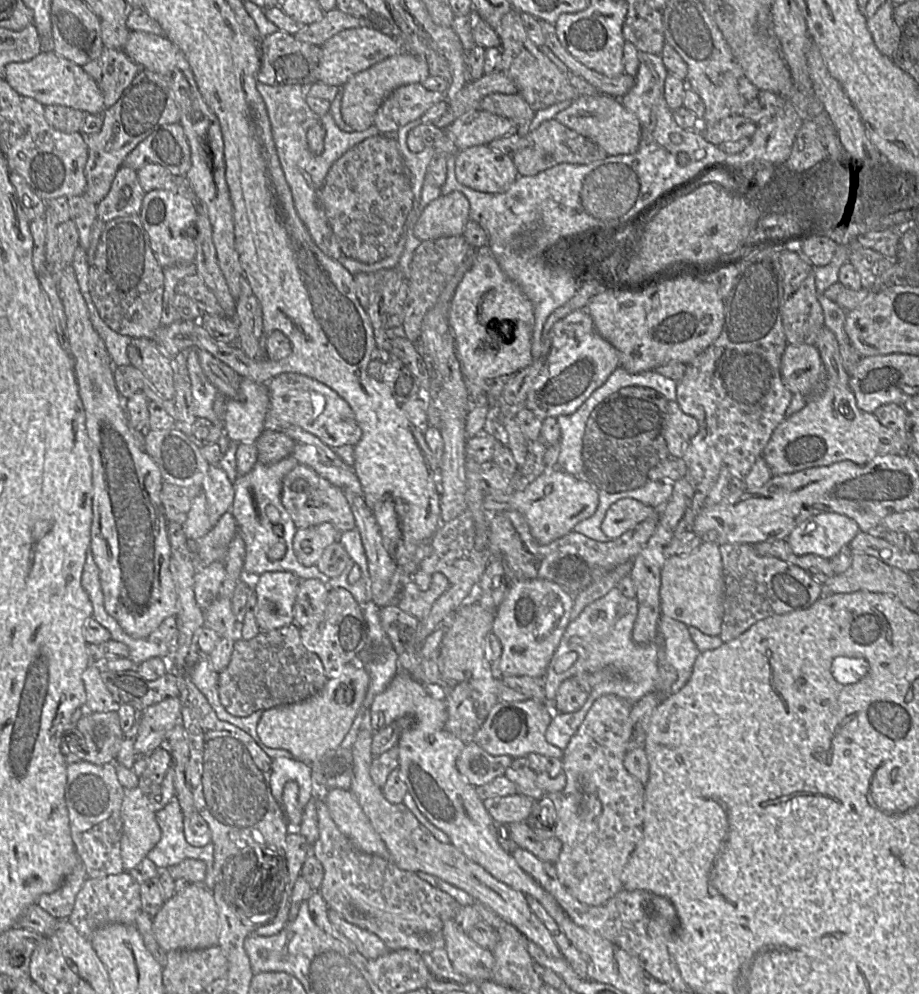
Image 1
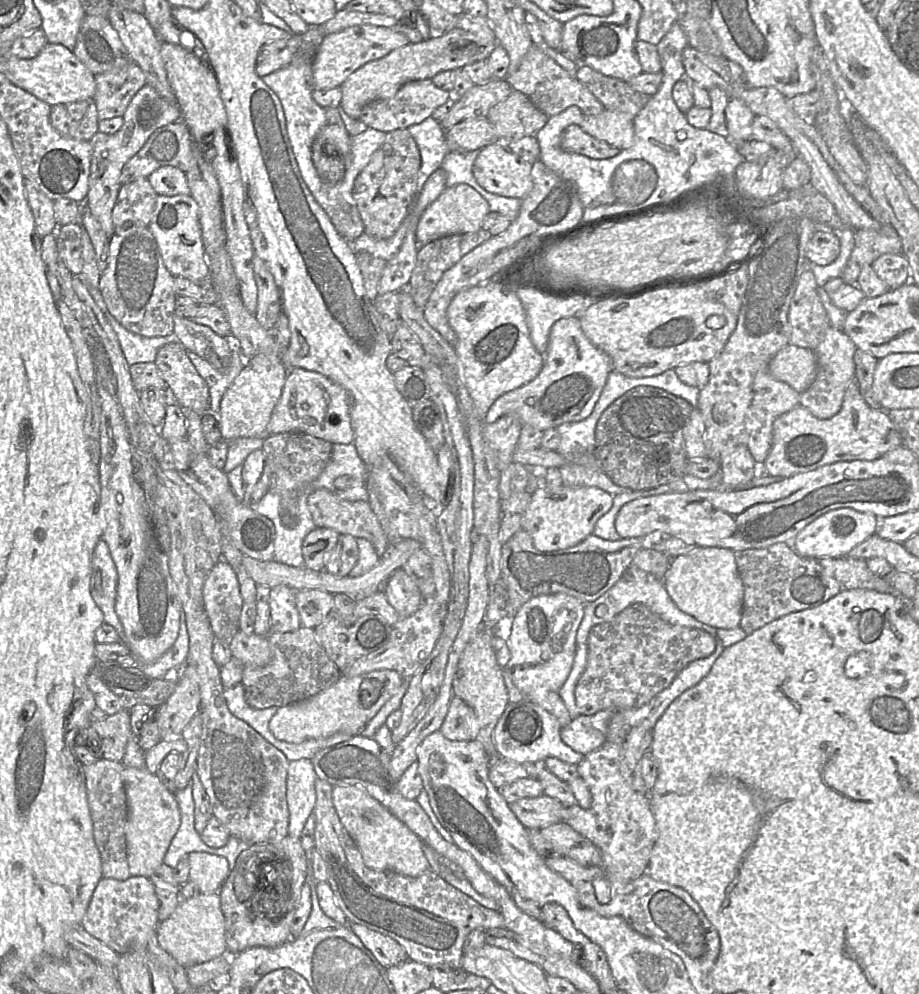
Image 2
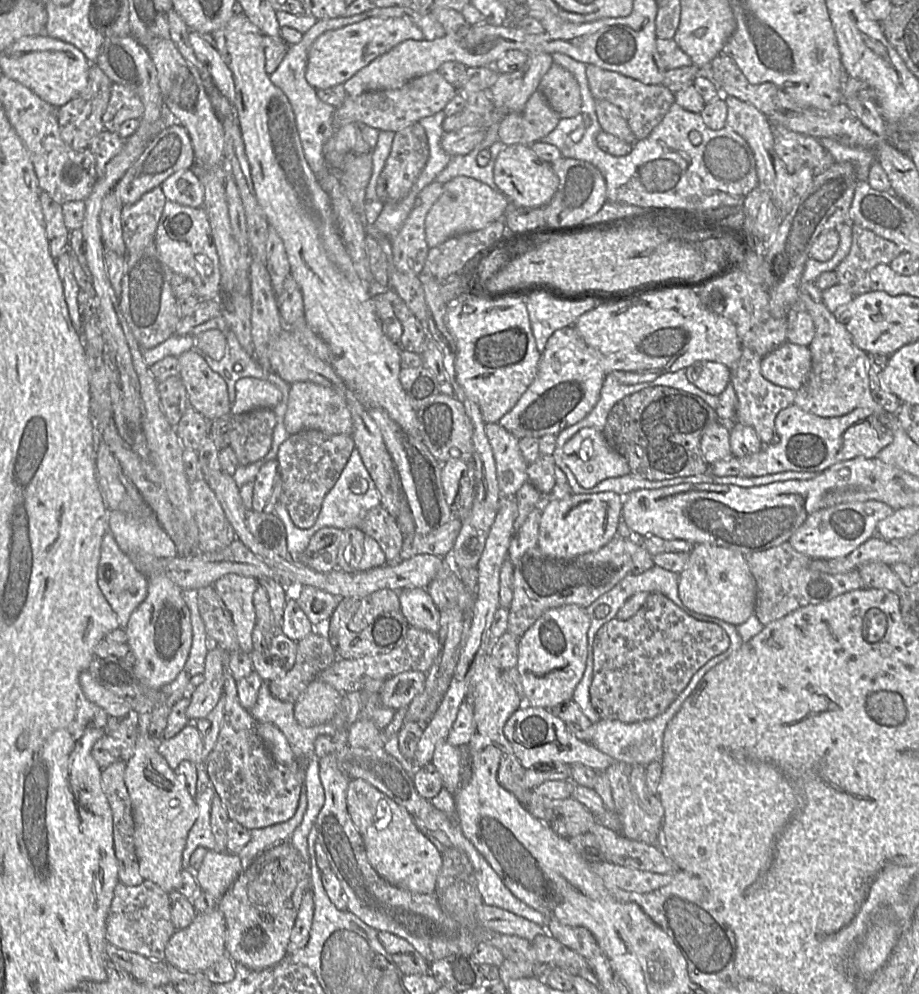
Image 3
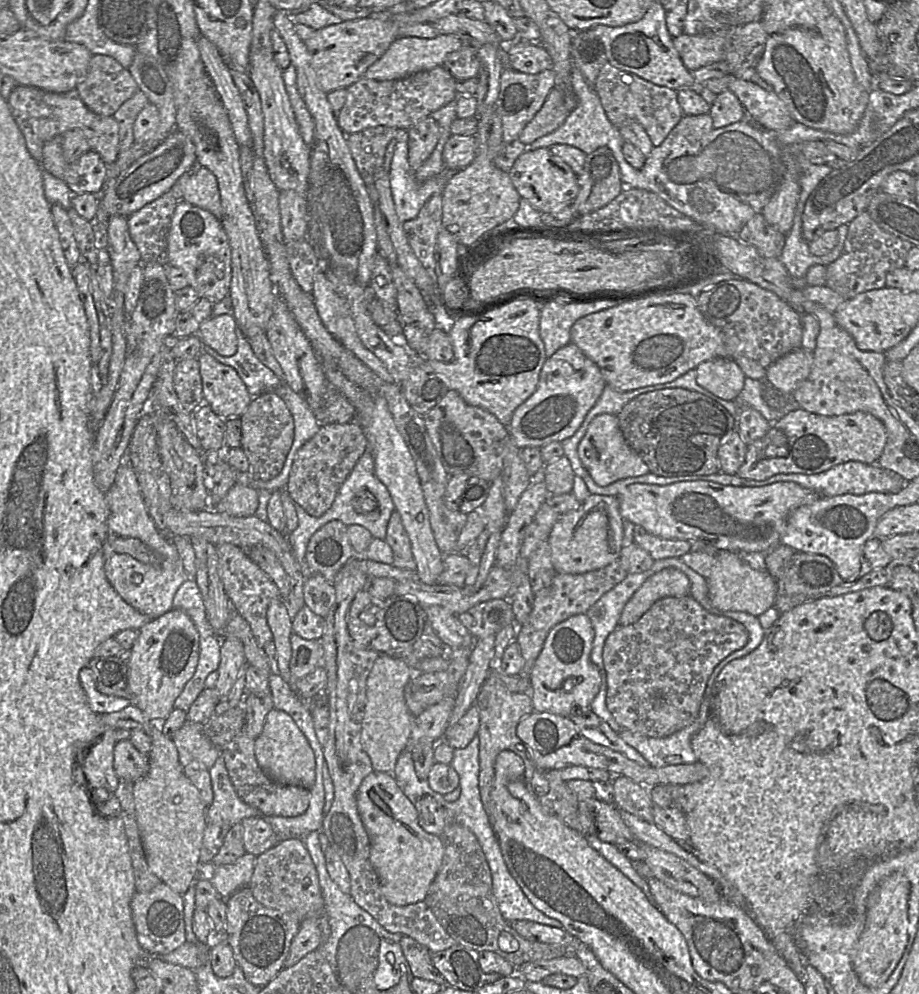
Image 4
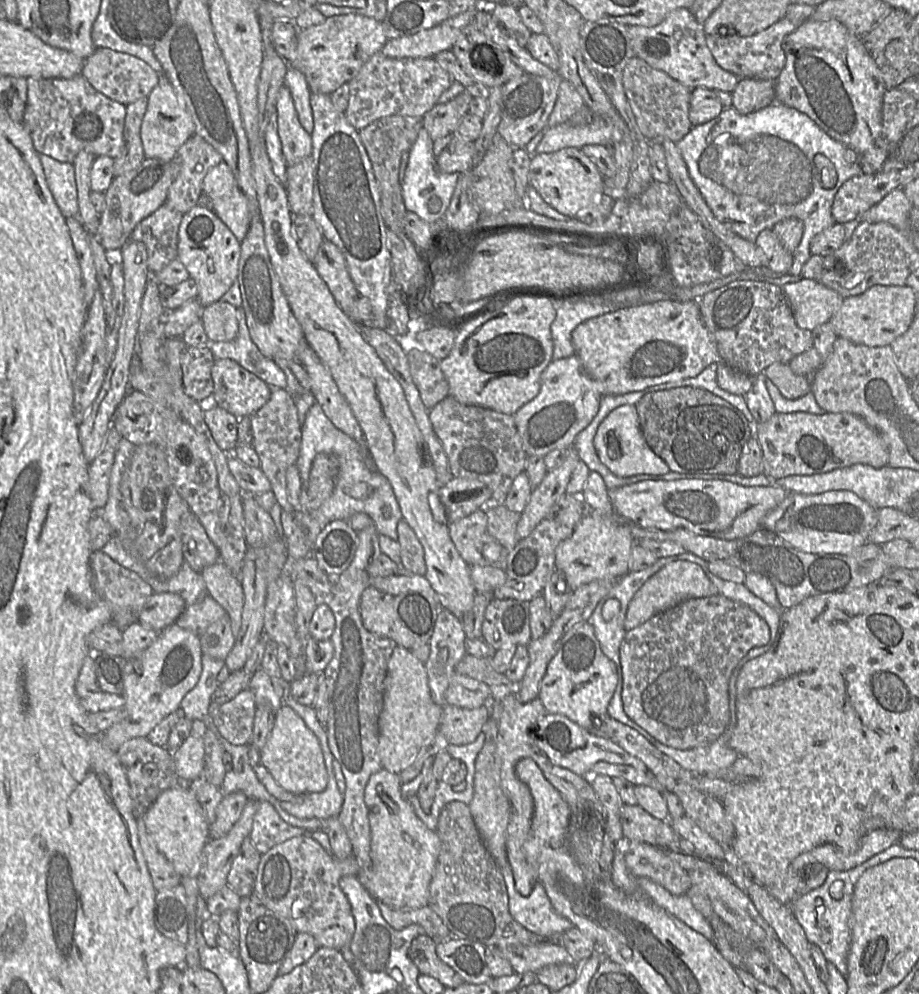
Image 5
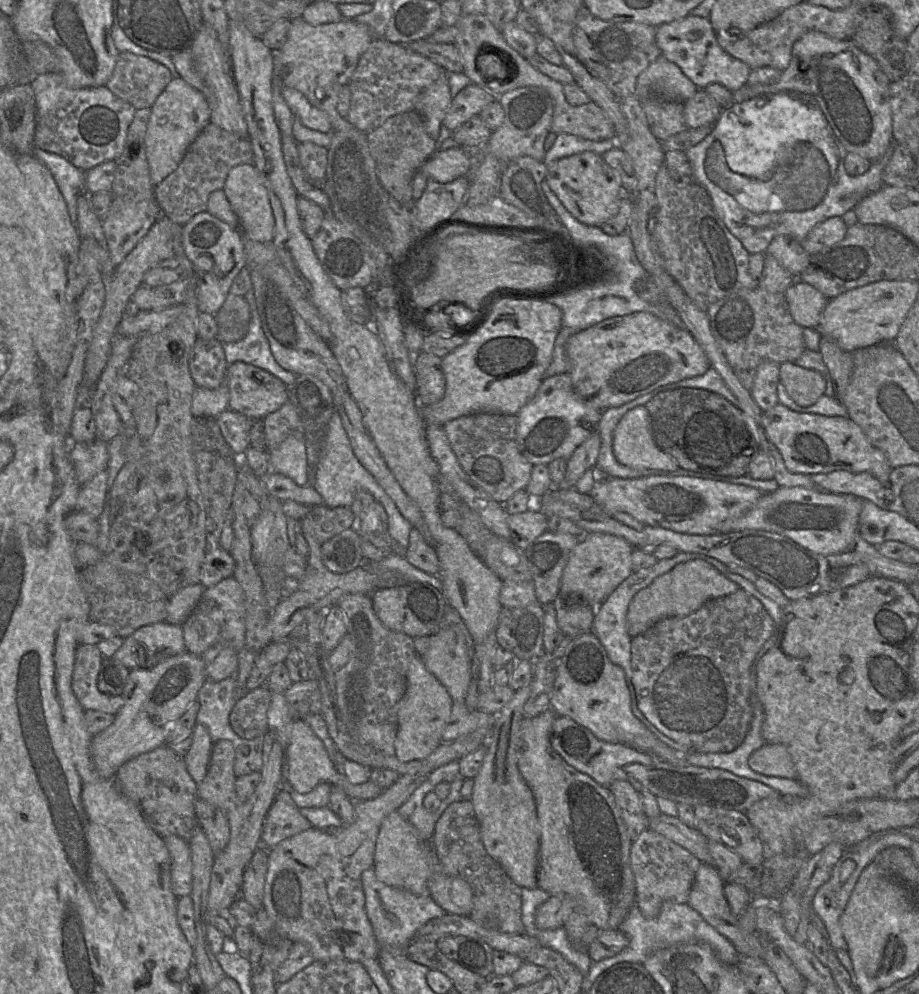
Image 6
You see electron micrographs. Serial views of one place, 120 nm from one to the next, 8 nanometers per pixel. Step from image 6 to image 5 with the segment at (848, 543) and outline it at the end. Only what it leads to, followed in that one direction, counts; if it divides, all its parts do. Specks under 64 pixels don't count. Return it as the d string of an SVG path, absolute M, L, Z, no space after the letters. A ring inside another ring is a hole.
M835 490L817 495L788 492L785 499L765 516L762 527L804 552L847 555L868 541L876 517L877 510L852 491Z

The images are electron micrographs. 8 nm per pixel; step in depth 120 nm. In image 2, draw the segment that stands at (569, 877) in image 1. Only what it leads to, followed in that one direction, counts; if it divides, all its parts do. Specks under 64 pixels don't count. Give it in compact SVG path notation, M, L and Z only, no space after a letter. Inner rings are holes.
M606 740L598 749L586 754L577 765L580 778L587 784L592 802L589 808L580 805L566 806L563 822L591 841L602 853L604 878L593 884L600 903L612 897L612 886L625 884L646 873L653 845L656 840L656 823L649 799L635 791L628 769L623 772L621 742Z

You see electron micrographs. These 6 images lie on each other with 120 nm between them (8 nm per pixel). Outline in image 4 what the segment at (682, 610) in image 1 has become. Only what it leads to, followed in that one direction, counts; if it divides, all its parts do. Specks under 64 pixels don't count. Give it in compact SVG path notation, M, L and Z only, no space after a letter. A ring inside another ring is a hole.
M727 550L711 551L713 565L709 575L704 577L707 582L710 611L745 612L758 617L773 608L777 583L766 569L764 560L766 554L736 553Z

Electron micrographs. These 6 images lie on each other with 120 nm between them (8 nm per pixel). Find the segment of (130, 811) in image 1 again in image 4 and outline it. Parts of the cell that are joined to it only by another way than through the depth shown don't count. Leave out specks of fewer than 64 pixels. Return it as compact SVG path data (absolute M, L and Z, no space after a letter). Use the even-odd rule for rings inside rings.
M133 703L116 712L99 714L99 717L113 729L142 729L151 737L149 771L133 785L136 819L150 871L183 895L199 875L200 850L207 826L207 808L199 791L183 773L172 738L164 735L159 723L150 721Z

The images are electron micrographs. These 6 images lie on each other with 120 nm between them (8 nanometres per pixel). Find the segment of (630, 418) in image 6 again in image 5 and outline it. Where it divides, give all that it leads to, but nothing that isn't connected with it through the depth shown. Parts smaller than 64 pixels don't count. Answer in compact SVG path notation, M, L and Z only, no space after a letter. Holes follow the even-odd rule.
M634 405L612 410L600 423L593 439L600 461L616 476L630 477L640 474L662 475L670 472L668 465L647 444L638 421Z

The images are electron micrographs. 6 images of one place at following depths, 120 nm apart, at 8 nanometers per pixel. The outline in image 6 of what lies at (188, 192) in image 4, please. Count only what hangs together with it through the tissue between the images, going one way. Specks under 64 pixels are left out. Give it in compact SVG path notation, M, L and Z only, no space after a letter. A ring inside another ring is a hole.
M246 164L232 168L222 190L238 217L242 237L257 242L272 241L275 232L275 218L266 183L255 166Z

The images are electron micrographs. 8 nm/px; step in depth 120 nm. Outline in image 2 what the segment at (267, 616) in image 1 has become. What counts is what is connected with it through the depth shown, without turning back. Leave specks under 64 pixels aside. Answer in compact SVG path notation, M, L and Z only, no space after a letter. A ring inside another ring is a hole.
M287 586L271 588L269 606L271 632L293 632L302 626L295 602L295 590Z

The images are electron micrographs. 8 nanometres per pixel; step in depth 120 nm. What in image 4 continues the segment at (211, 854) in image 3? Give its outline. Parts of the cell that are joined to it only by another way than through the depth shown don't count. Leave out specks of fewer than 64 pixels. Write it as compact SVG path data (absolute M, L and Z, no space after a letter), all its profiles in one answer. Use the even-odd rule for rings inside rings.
M245 853L231 864L214 867L211 864L203 864L199 870L199 878L208 879L215 887L220 897L228 898L238 889L248 886L254 871L257 856Z

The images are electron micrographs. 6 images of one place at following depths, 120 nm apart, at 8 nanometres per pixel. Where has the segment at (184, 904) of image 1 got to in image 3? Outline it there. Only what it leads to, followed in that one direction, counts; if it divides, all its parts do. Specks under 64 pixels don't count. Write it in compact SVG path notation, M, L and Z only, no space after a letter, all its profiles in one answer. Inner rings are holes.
M218 908L208 913L197 913L188 927L176 930L169 939L165 948L165 962L186 972L204 973L226 954L225 931L225 918Z

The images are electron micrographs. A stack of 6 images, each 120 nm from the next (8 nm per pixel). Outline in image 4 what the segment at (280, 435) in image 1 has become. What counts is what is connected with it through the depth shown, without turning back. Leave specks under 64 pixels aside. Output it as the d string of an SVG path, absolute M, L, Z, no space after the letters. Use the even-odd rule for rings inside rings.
M356 421L322 425L297 451L284 490L309 515L322 516L331 507L341 485L366 448L368 448L366 436Z

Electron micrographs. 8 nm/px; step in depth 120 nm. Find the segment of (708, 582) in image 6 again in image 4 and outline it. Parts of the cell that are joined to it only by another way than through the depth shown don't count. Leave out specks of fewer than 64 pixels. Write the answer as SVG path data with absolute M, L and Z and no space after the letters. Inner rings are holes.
M665 568L650 576L626 603L619 623L628 626L636 623L658 600L682 597L690 592L690 580L675 568Z

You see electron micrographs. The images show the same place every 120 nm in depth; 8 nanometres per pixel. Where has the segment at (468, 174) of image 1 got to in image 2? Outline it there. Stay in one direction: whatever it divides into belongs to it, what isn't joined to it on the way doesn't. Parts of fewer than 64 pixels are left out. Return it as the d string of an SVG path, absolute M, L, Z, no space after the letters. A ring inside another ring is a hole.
M498 142L479 150L473 165L473 175L486 191L523 200L533 188L532 166L533 163Z

